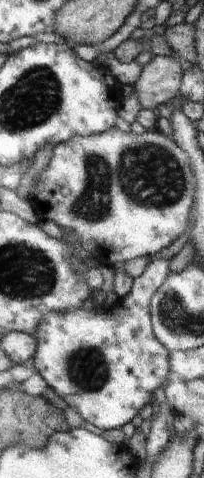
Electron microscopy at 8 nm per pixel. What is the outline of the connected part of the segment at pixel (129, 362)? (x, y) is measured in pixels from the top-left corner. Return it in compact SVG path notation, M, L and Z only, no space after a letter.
M154 254L151 258L146 270L133 279L130 292L115 305L92 310L86 310L83 306L74 310L56 310L40 322L35 335L37 347L33 366L37 372L70 408L100 430L122 428L124 424L132 422L142 408L150 407L154 392L166 384L170 374L169 351L153 333L151 298L168 276L172 258L160 254Z

